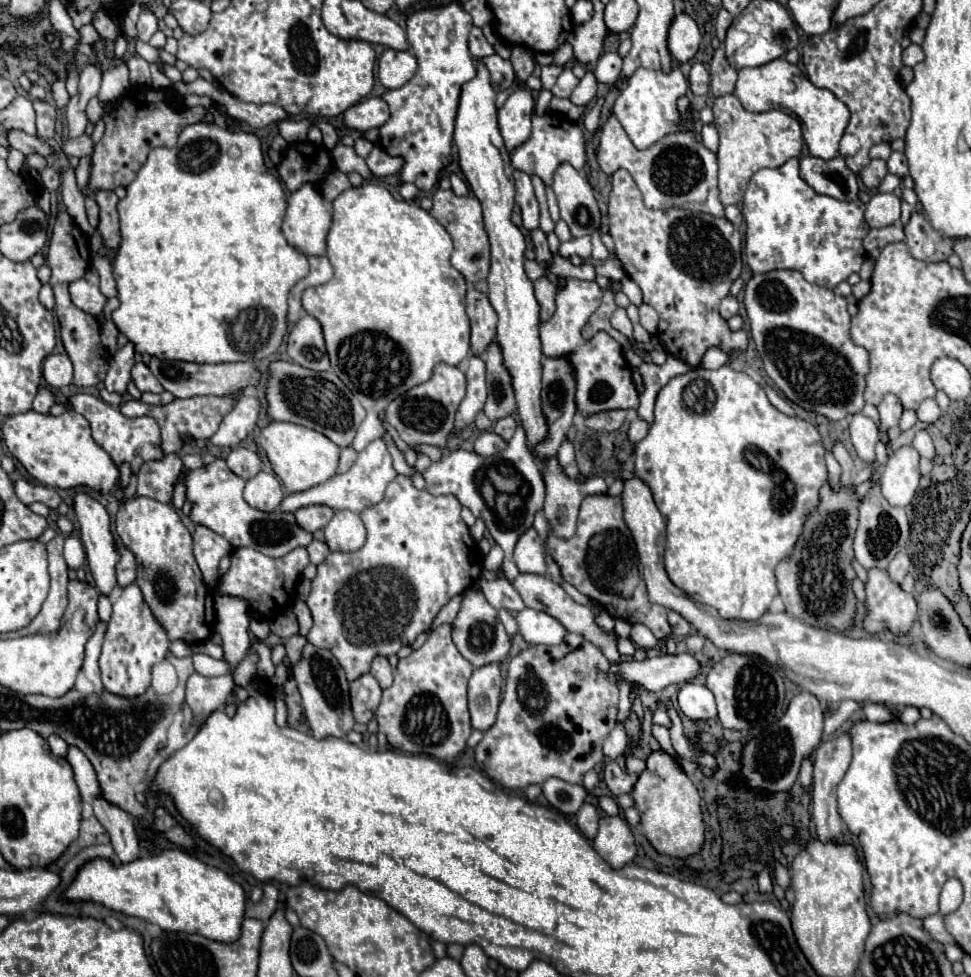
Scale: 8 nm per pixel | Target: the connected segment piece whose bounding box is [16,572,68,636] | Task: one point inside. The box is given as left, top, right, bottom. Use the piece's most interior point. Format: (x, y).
(48, 621)

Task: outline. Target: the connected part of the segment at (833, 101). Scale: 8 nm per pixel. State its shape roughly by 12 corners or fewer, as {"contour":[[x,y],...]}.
{"contour":[[784,58],[738,70],[748,112],[798,116],[808,152],[838,156],[850,112]]}

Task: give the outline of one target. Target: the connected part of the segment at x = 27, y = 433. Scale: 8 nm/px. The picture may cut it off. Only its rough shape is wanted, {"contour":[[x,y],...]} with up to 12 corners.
{"contour":[[34,410],[2,424],[12,456],[46,486],[108,494],[118,466],[88,420]]}

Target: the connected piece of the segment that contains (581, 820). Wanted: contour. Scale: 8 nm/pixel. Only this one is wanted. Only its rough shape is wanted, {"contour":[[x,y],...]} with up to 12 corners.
{"contour":[[582,804],[576,826],[586,838],[598,830],[598,810]]}

